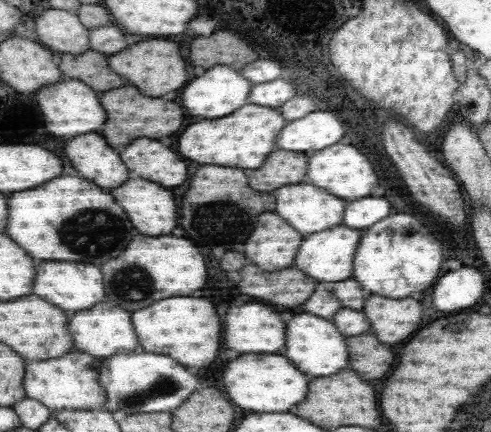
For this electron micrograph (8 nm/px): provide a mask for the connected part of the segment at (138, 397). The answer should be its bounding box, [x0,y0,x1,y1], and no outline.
[101,353,200,415]

